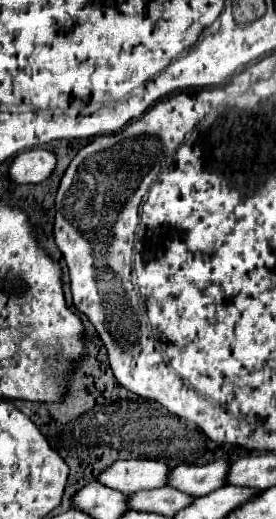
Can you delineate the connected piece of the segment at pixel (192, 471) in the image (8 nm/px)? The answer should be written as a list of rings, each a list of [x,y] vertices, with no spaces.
[[[214,460],[204,466],[180,464],[170,472],[170,486],[198,498],[222,488],[226,484],[228,468],[230,464],[226,460]]]

